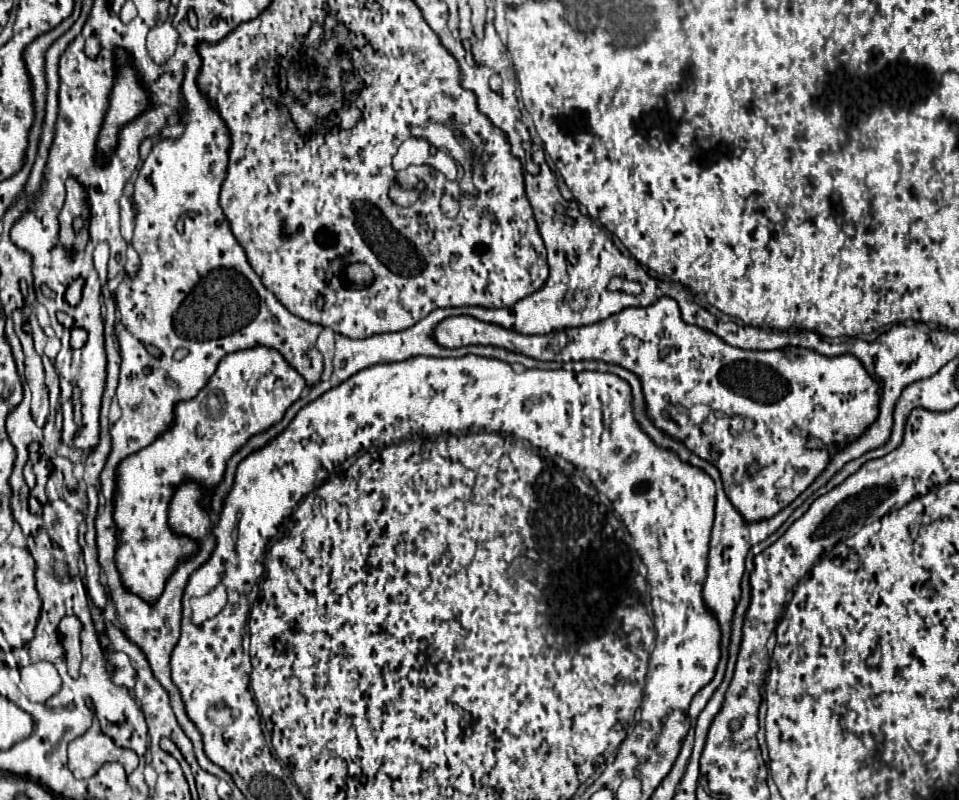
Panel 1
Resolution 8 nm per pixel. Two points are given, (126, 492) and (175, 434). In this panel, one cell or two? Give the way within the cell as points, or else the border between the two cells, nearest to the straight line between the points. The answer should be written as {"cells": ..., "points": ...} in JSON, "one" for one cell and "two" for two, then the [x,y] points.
{"cells":"one","points":[[133,486],[148,468],[163,454]]}

